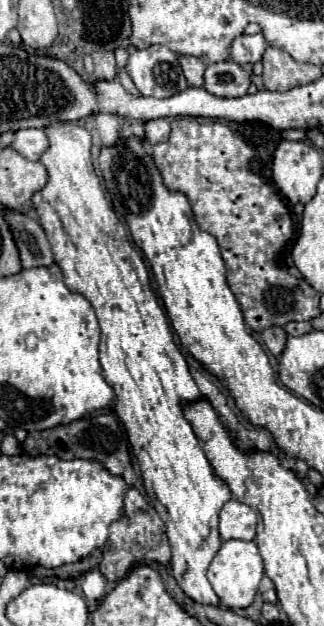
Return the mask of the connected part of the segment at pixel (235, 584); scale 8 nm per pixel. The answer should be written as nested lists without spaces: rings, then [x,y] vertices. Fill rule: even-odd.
[[[228,540],[222,544],[222,548],[218,550],[218,554],[214,556],[210,568],[208,568],[208,580],[214,588],[214,592],[218,594],[220,602],[228,608],[246,608],[252,604],[260,580],[264,576],[264,564],[258,552],[256,542],[246,542],[246,540]]]

